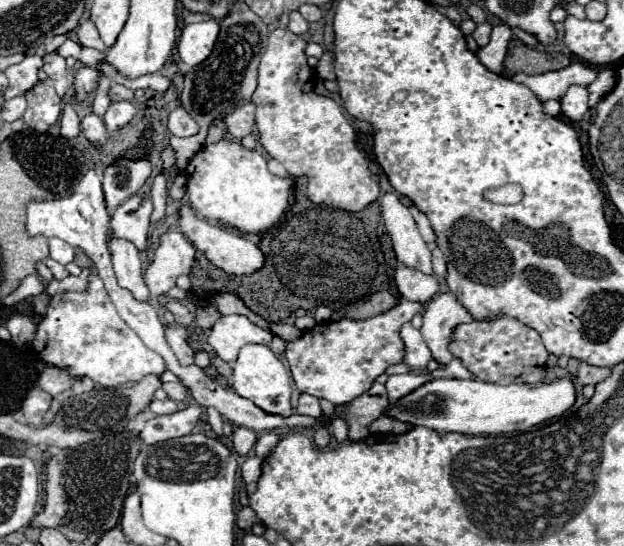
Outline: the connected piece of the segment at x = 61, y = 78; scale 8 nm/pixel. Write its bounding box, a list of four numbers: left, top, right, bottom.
[44,53,68,97]

